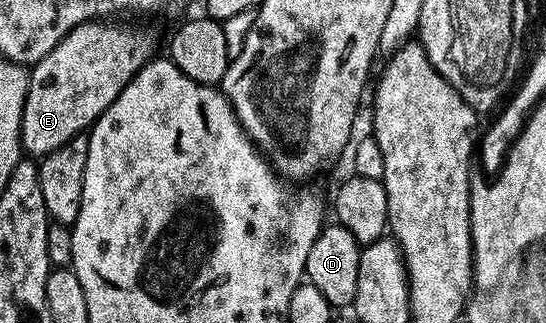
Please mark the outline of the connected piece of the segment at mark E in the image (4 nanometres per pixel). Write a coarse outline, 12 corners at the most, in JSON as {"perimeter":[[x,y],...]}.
{"perimeter":[[77,25],[29,70],[23,154],[85,134],[155,56],[148,30]]}

